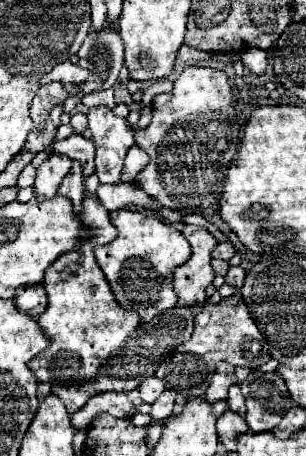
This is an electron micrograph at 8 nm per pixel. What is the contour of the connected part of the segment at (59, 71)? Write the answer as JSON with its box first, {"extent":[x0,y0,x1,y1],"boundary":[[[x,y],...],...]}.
{"extent":[40,60,88,84],"boundary":[[[70,60],[68,62],[62,62],[58,64],[50,74],[46,74],[40,82],[46,84],[46,82],[52,82],[52,80],[60,80],[60,82],[84,82],[88,78],[88,70],[80,68],[78,64],[72,64]]]}

